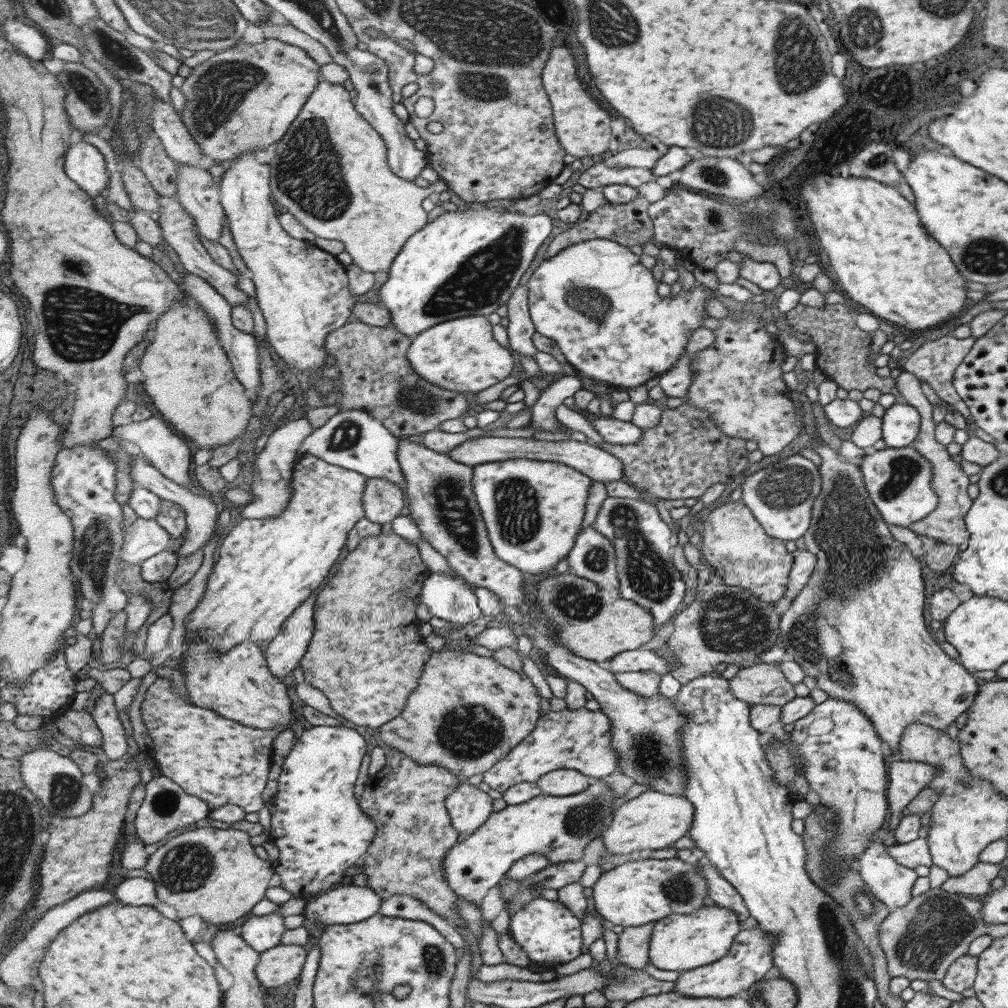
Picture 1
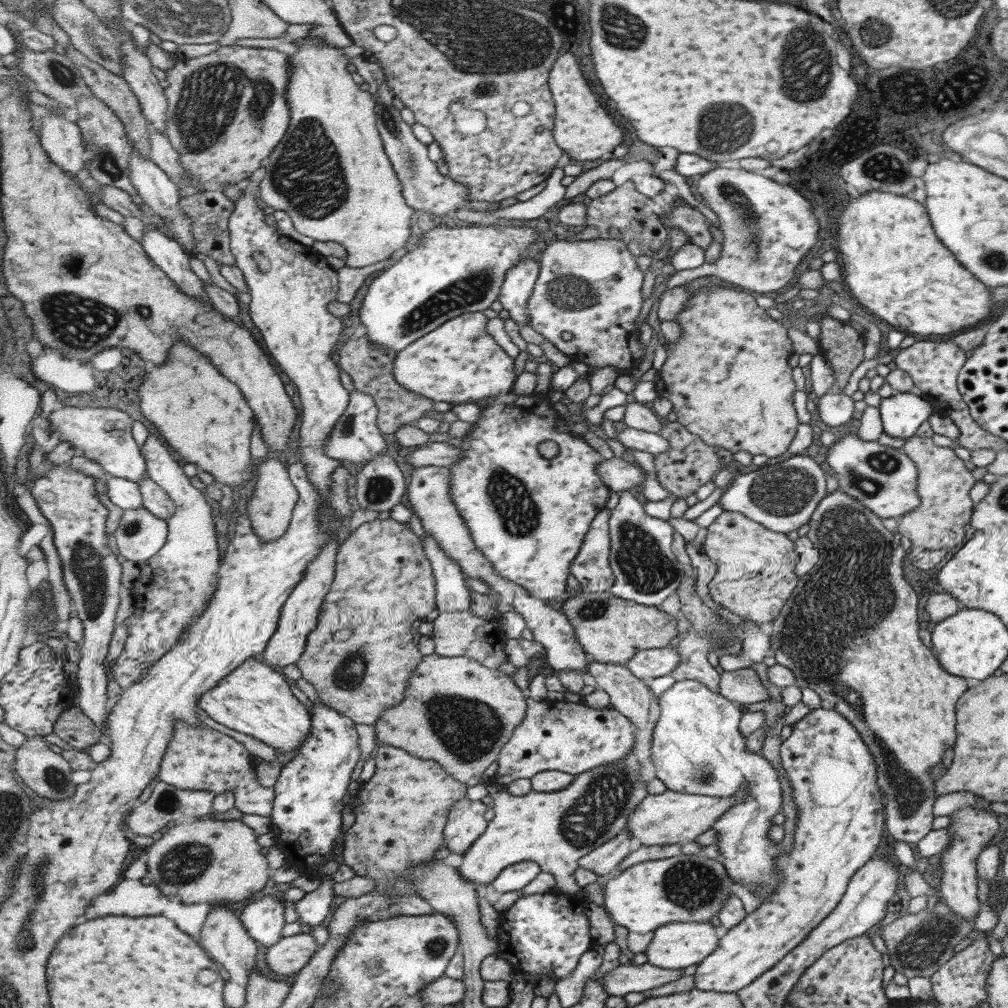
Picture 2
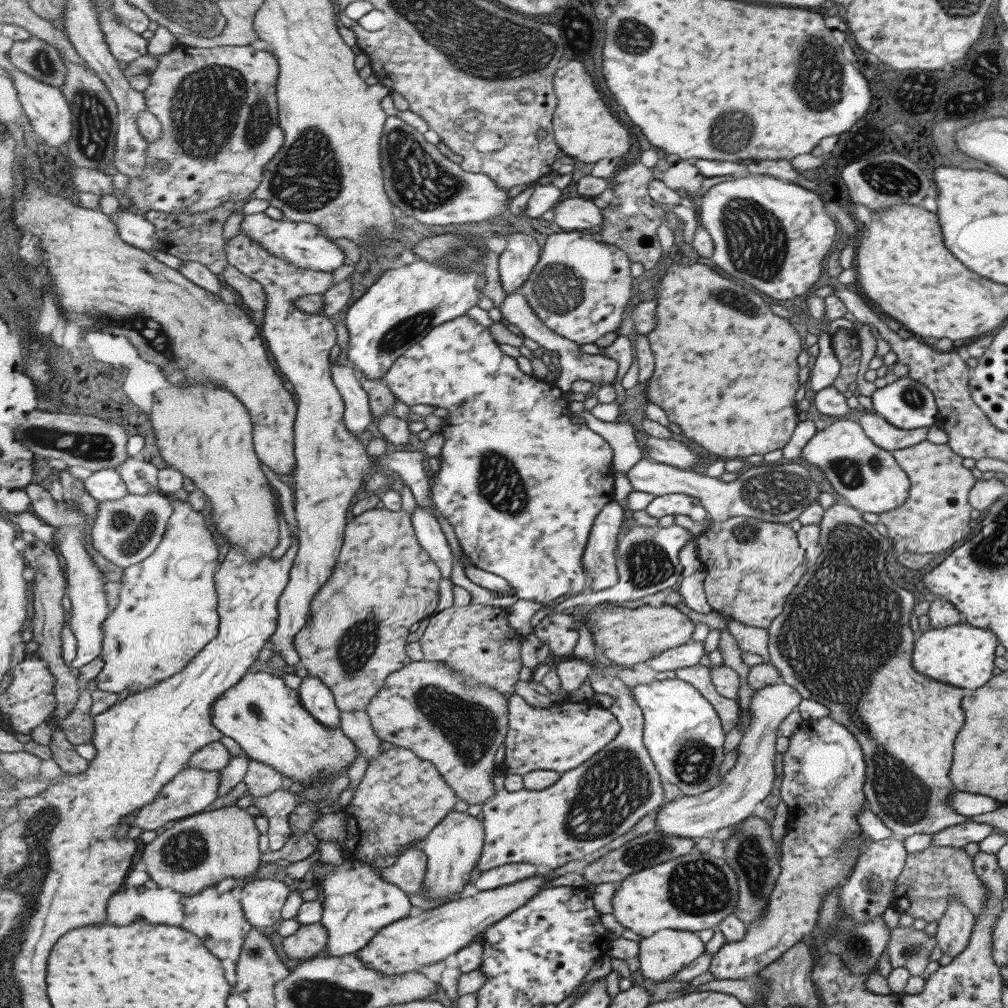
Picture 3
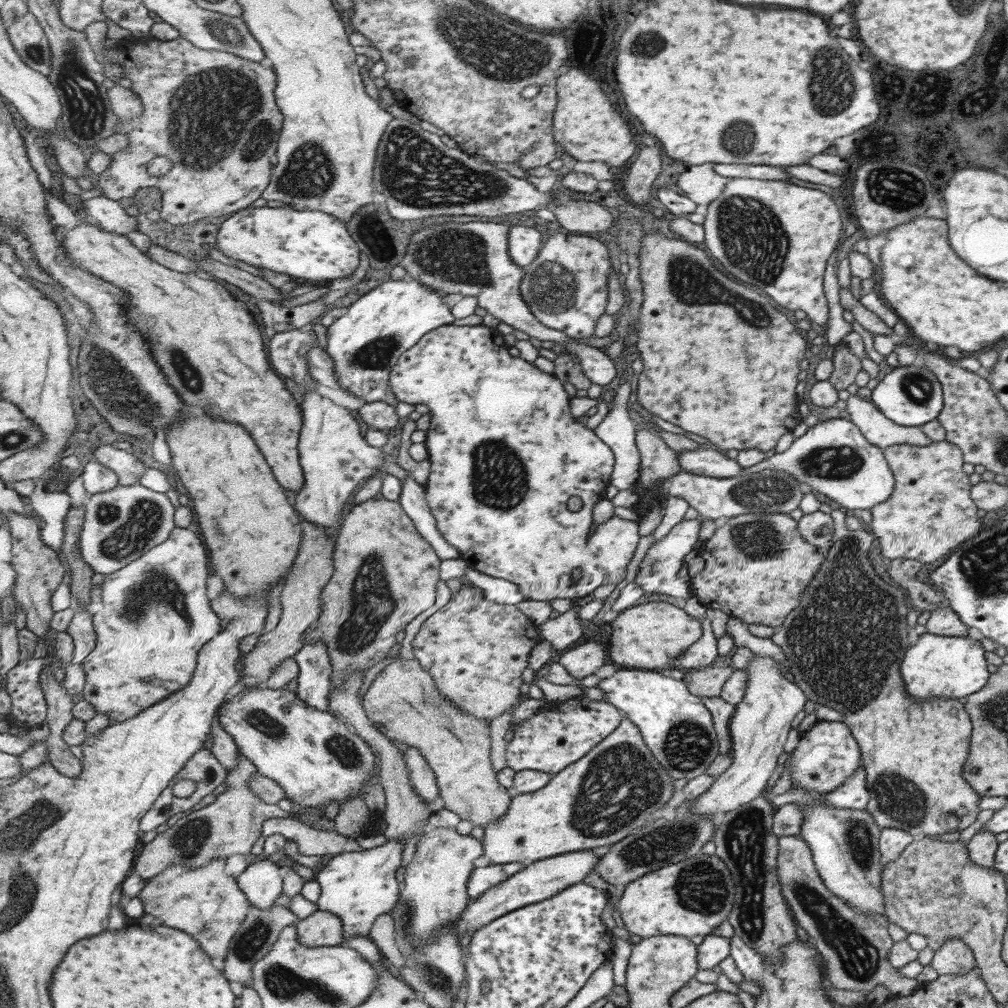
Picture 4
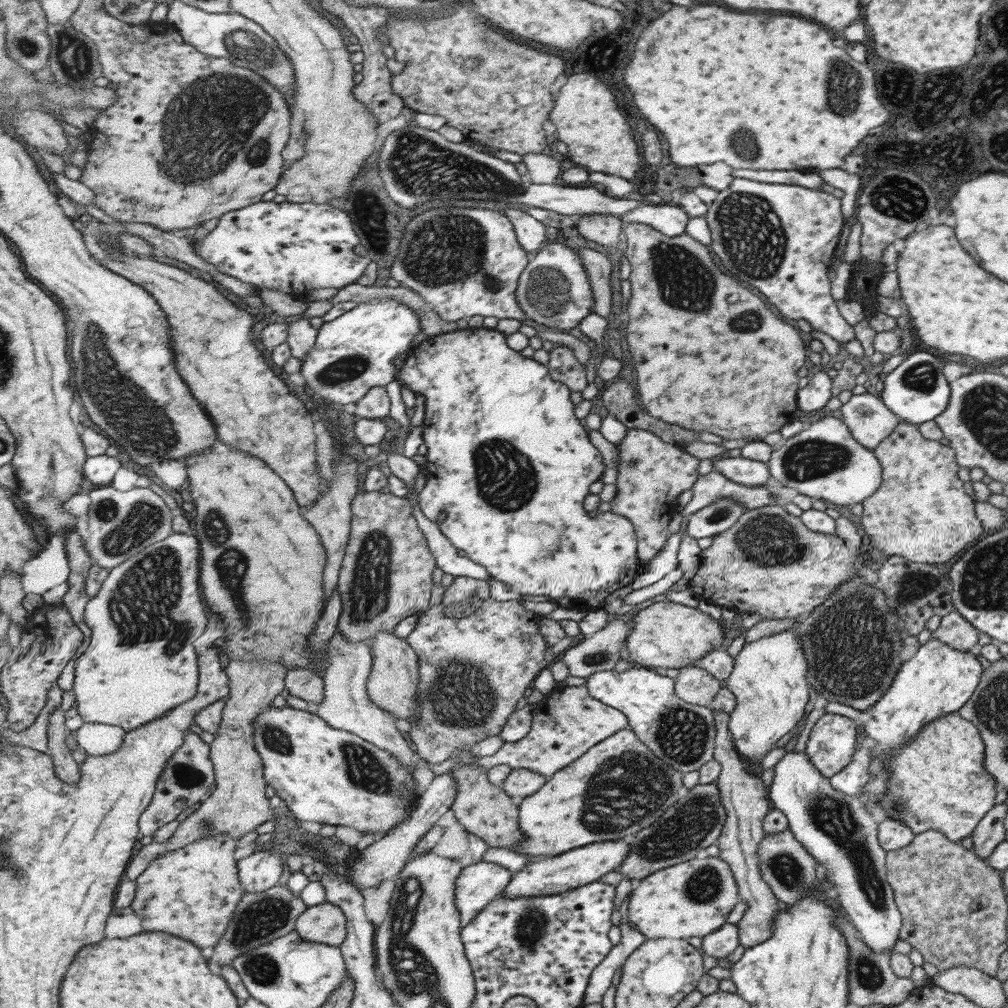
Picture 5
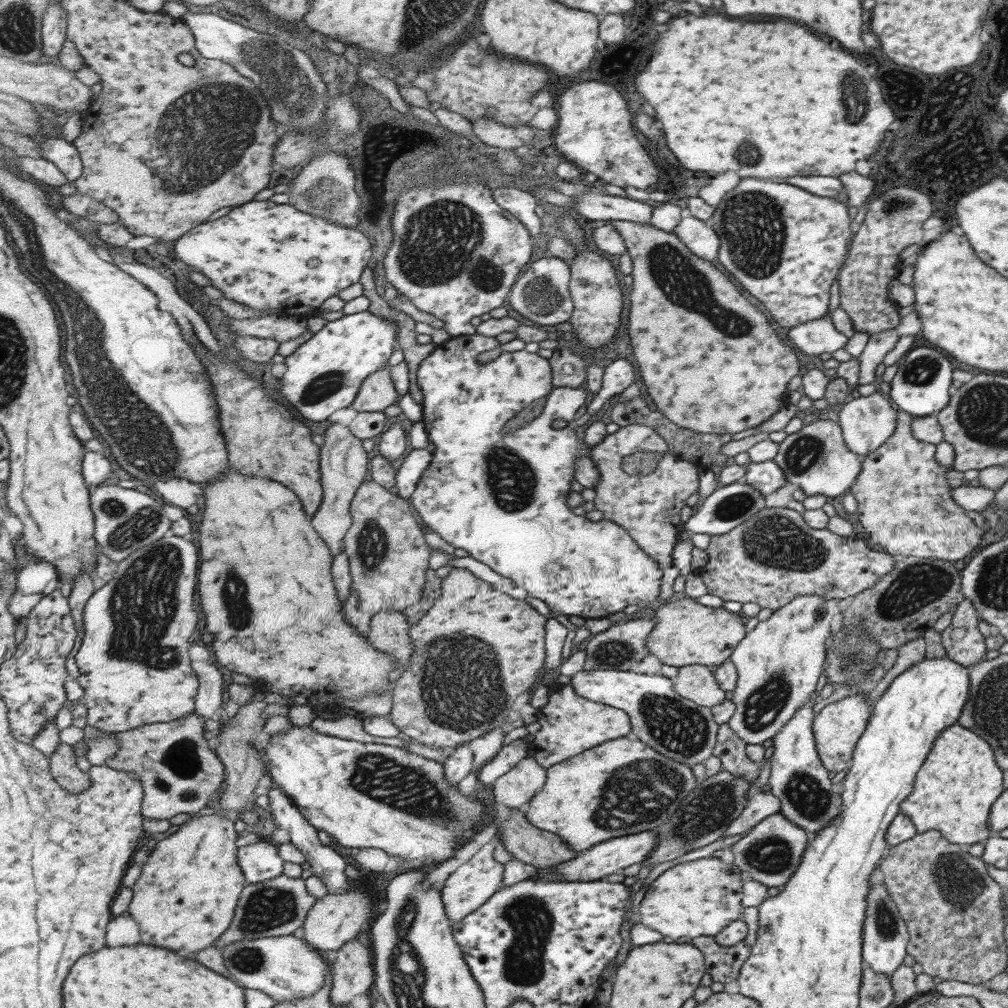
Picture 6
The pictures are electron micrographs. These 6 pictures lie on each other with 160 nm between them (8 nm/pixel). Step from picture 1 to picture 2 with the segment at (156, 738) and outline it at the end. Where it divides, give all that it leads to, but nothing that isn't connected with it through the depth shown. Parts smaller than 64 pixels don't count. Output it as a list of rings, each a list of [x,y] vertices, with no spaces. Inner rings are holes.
[[[176,720],[174,740],[168,746],[159,780],[191,790],[208,790],[218,794],[233,791],[236,796],[236,808],[244,814],[258,814],[271,817],[274,813],[276,790],[265,788],[257,782],[254,757],[249,750],[235,738],[222,734],[213,728],[192,726],[184,720]]]

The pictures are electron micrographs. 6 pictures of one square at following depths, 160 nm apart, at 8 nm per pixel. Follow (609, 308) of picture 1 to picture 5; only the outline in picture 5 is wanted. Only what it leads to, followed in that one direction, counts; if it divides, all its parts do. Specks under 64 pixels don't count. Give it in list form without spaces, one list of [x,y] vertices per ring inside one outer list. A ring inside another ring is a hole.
[[[555,242],[544,246],[532,256],[530,265],[523,271],[520,279],[518,301],[526,316],[529,316],[533,321],[543,324],[547,328],[552,328],[552,330],[566,332],[570,328],[579,326],[584,318],[593,313],[595,296],[592,286],[591,275],[586,270],[578,252],[562,242]]]

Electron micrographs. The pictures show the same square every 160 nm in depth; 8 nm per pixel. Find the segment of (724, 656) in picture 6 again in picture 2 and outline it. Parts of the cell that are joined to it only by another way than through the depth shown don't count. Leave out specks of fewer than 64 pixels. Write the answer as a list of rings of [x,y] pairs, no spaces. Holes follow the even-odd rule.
[[[580,589],[573,600],[564,602],[561,611],[575,627],[579,642],[597,662],[625,665],[639,651],[665,648],[674,644],[680,636],[679,622],[675,616],[654,606],[619,598],[610,591],[587,592]]]

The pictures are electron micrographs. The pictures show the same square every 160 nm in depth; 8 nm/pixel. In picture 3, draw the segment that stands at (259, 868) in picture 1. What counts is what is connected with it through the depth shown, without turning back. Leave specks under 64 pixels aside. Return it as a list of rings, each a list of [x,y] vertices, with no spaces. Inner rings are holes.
[[[233,805],[221,807],[206,813],[197,813],[187,818],[174,822],[172,827],[160,831],[157,836],[145,844],[141,864],[150,878],[161,888],[172,888],[182,895],[196,895],[209,885],[216,885],[224,878],[251,878],[259,870],[261,862],[261,850],[259,850],[259,836],[256,816],[249,814],[249,809],[239,808]]]

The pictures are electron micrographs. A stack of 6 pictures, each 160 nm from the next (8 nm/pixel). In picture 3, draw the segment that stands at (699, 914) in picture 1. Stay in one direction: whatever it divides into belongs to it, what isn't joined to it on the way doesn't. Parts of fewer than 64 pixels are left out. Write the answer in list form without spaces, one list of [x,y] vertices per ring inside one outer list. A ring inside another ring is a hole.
[[[665,929],[640,942],[639,974],[651,981],[673,981],[677,973],[689,967],[705,954],[705,942],[691,930]]]

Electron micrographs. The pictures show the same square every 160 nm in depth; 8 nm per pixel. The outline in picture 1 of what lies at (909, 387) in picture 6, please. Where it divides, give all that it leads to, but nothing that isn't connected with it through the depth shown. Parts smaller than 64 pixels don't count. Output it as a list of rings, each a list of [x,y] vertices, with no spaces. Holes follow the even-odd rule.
[[[893,403],[884,410],[881,423],[881,440],[889,448],[909,447],[918,433],[920,414],[907,403]]]

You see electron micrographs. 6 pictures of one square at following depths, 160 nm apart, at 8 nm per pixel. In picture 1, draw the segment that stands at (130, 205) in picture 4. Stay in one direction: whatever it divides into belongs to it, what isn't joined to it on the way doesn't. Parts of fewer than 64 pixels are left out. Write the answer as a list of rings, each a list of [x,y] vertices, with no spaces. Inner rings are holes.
[[[266,39],[260,44],[240,43],[231,50],[212,53],[207,61],[193,68],[193,74],[185,78],[179,88],[186,99],[180,114],[205,158],[225,167],[248,150],[267,150],[271,144],[279,143],[289,132],[293,120],[298,120],[321,79],[321,66],[298,46],[279,39]]]

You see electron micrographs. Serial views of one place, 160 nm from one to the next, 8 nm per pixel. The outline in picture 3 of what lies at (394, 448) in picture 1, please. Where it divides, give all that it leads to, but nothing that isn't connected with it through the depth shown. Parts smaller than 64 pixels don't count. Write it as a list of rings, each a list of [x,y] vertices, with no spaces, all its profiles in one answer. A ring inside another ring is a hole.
[[[339,360],[332,362],[332,377],[346,402],[347,428],[354,435],[361,436],[369,428],[369,424],[375,421],[370,394],[359,382],[356,369],[339,364]]]

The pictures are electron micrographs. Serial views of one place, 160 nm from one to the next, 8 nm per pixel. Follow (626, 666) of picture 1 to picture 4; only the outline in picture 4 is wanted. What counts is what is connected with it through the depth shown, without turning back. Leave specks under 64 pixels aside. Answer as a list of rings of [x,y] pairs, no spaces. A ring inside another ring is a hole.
[[[707,617],[700,622],[703,626],[702,638],[693,646],[690,646],[682,656],[676,658],[673,668],[686,671],[691,668],[706,668],[715,664],[715,658],[717,658],[717,649],[715,649],[717,633],[714,633],[713,625]]]

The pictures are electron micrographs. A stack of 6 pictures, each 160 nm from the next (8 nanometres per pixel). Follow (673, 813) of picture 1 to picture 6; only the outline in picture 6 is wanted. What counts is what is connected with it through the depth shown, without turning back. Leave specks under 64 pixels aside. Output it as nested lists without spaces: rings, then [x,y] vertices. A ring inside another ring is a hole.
[[[799,595],[798,597],[792,598],[785,606],[773,611],[771,616],[763,622],[758,622],[758,624],[748,632],[746,636],[738,642],[737,648],[733,650],[730,654],[729,660],[734,664],[736,670],[736,683],[735,688],[731,690],[731,701],[734,704],[734,713],[731,718],[726,722],[731,729],[735,730],[736,734],[739,734],[739,738],[746,744],[761,744],[765,740],[770,740],[775,733],[778,732],[779,727],[790,720],[791,715],[801,706],[810,696],[815,692],[815,684],[817,684],[817,678],[822,674],[824,669],[824,659],[826,658],[826,643],[828,638],[830,638],[830,632],[835,627],[835,618],[839,614],[840,610],[837,608],[839,599],[826,599],[825,597],[820,597],[819,595]]]

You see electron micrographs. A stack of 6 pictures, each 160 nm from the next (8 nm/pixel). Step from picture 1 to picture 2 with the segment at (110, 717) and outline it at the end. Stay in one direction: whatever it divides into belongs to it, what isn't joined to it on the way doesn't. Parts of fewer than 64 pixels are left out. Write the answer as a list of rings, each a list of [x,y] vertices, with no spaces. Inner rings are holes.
[[[57,464],[45,477],[35,480],[31,493],[42,515],[52,525],[54,545],[61,559],[65,582],[73,594],[72,600],[76,604],[78,618],[83,624],[84,637],[79,644],[80,661],[76,682],[79,692],[75,704],[82,708],[89,718],[103,726],[103,732],[106,732],[106,720],[110,713],[110,709],[107,708],[110,681],[105,658],[109,654],[109,644],[113,640],[117,610],[121,604],[119,594],[124,586],[122,564],[107,546],[109,509],[97,498],[99,482],[95,477],[70,468],[69,464]]]

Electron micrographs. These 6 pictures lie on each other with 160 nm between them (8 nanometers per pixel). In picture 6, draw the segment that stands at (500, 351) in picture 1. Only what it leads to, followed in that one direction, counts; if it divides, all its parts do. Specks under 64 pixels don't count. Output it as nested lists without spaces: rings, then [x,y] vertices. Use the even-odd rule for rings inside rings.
[[[475,333],[451,337],[447,341],[437,345],[436,349],[421,363],[418,370],[418,385],[424,392],[423,404],[423,422],[426,424],[431,442],[435,445],[433,450],[434,459],[431,461],[431,467],[426,470],[423,479],[421,479],[416,492],[410,499],[415,509],[417,517],[421,520],[423,526],[432,528],[437,534],[456,548],[463,549],[469,553],[471,558],[477,558],[485,564],[488,564],[499,574],[512,578],[516,586],[521,586],[528,590],[528,596],[541,599],[548,605],[552,612],[552,617],[565,615],[568,618],[597,619],[606,618],[609,614],[621,612],[631,606],[639,604],[643,609],[651,603],[655,603],[661,596],[661,586],[663,586],[662,566],[653,558],[647,556],[638,543],[631,537],[631,534],[622,526],[612,521],[603,519],[599,522],[591,522],[583,517],[580,511],[572,510],[567,501],[567,496],[571,494],[571,482],[577,480],[576,460],[583,455],[592,458],[593,447],[579,442],[577,434],[573,428],[555,428],[555,420],[567,420],[571,422],[579,408],[585,406],[587,402],[587,390],[583,387],[556,387],[554,385],[554,368],[550,359],[543,358],[537,353],[520,351],[505,352],[499,354],[488,363],[479,362],[479,354],[489,352],[499,348],[501,343],[493,336],[483,336]]]

